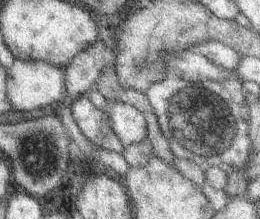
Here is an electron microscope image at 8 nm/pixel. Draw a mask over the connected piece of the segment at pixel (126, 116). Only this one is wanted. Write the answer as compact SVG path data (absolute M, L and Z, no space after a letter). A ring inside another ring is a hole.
M112 100L105 108L108 125L123 147L146 139L146 121L141 113L129 104Z

